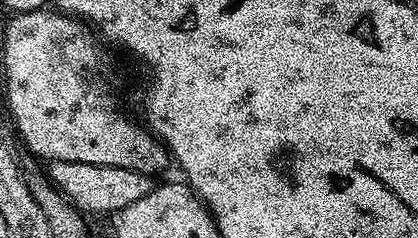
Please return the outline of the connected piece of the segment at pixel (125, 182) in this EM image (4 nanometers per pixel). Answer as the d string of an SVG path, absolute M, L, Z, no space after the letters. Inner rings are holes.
M70 161L49 162L47 167L46 175L53 188L85 216L111 216L126 209L126 205L134 205L134 201L146 197L146 193L150 193L154 186L153 176L143 175L134 169L118 169L110 165L82 165Z

